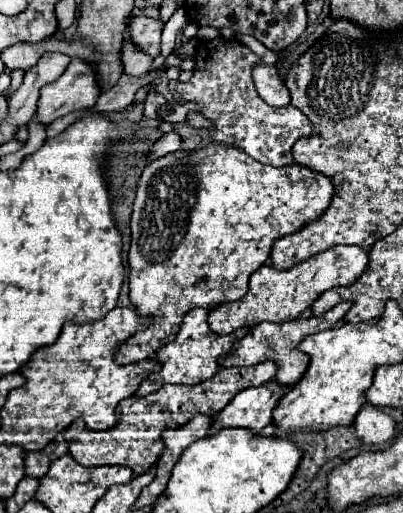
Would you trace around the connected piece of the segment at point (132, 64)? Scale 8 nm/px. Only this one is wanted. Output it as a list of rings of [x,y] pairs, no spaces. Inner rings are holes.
[[[125,40],[125,44],[123,44],[121,60],[123,60],[125,74],[129,74],[129,76],[145,76],[153,62],[147,54],[141,54],[141,50],[137,50],[129,40]]]

